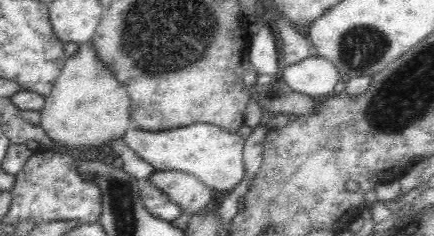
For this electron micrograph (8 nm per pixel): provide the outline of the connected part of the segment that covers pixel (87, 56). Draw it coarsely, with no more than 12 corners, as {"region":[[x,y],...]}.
{"region":[[89,41],[68,56],[41,112],[61,146],[123,137],[128,91]]}

